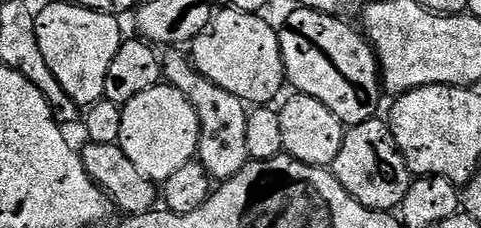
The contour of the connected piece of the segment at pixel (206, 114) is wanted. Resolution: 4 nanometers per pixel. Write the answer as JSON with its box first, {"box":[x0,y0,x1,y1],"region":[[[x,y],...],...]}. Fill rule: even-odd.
{"box":[162,50,250,182],"region":[[[170,50],[162,60],[162,74],[165,83],[174,88],[194,108],[198,119],[198,155],[197,163],[204,166],[204,170],[210,175],[211,181],[221,182],[231,180],[250,160],[248,146],[244,139],[244,130],[247,129],[246,117],[248,115],[247,105],[236,94],[228,94],[228,90],[220,90],[208,78],[194,69],[193,63],[181,51]]]}

